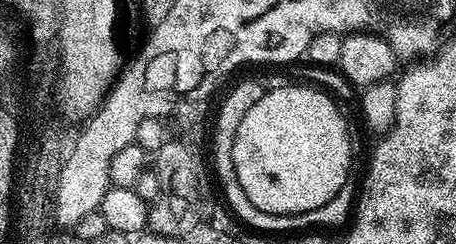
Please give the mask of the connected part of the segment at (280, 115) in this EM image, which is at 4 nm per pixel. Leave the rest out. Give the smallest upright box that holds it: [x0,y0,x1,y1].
[232,84,351,216]

